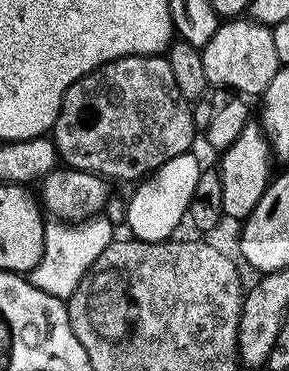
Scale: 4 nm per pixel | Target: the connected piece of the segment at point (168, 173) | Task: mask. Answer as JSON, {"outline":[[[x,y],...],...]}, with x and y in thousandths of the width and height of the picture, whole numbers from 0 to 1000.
{"outline":[[[599,412],[571,431],[571,442],[543,453],[512,477],[491,480],[471,496],[474,518],[446,536],[446,550],[433,558],[433,590],[446,598],[457,642],[491,644],[512,655],[554,655],[581,647],[602,631],[599,623],[651,582],[654,555],[661,553],[664,520],[675,518],[675,499],[689,488],[689,477],[702,458],[702,439],[692,439],[668,418],[612,418],[626,412]]]}

